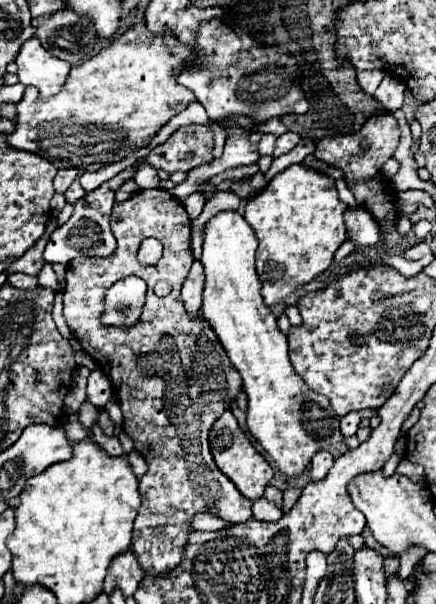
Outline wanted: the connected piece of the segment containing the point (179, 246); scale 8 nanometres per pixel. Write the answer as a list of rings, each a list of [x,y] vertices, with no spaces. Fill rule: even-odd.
[[[146,189],[138,191],[132,199],[124,203],[116,203],[112,209],[110,225],[112,225],[112,235],[116,237],[118,245],[112,255],[108,257],[76,257],[66,271],[66,287],[64,287],[64,317],[68,327],[74,331],[78,343],[82,349],[96,359],[98,367],[110,377],[116,395],[120,399],[120,407],[124,417],[124,433],[128,433],[136,441],[138,453],[146,455],[148,459],[148,473],[140,479],[140,495],[142,495],[142,505],[140,505],[140,515],[134,521],[134,535],[132,535],[132,551],[138,557],[140,565],[144,567],[146,573],[158,573],[166,575],[170,569],[178,565],[182,559],[182,551],[186,545],[186,537],[192,531],[190,519],[192,515],[200,511],[208,511],[230,525],[244,523],[252,517],[252,501],[242,497],[230,485],[226,475],[214,465],[210,447],[208,447],[208,433],[210,425],[218,419],[218,415],[224,413],[234,401],[234,397],[242,389],[242,379],[234,365],[230,363],[224,347],[216,339],[214,331],[208,327],[204,319],[190,321],[186,317],[186,309],[182,305],[180,289],[182,283],[188,277],[188,271],[194,263],[192,251],[190,251],[190,217],[182,205],[180,199],[172,197],[166,189]],[[146,237],[156,237],[164,245],[164,253],[158,259],[156,265],[144,265],[136,259],[136,253],[140,249],[142,239]],[[126,275],[136,275],[148,283],[148,299],[146,299],[146,309],[142,311],[142,321],[130,329],[120,329],[120,327],[104,327],[98,317],[102,315],[102,297],[104,291],[114,285],[114,281],[126,277]],[[156,281],[168,281],[174,289],[168,297],[158,297],[154,293]],[[164,375],[170,375],[174,383],[166,383]]]

